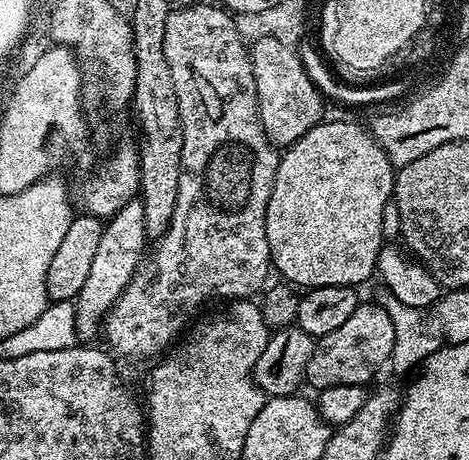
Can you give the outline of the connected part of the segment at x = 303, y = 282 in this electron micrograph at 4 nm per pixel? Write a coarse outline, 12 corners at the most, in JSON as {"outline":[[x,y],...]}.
{"outline":[[323,120],[281,151],[273,269],[361,287],[396,169],[365,125]]}

